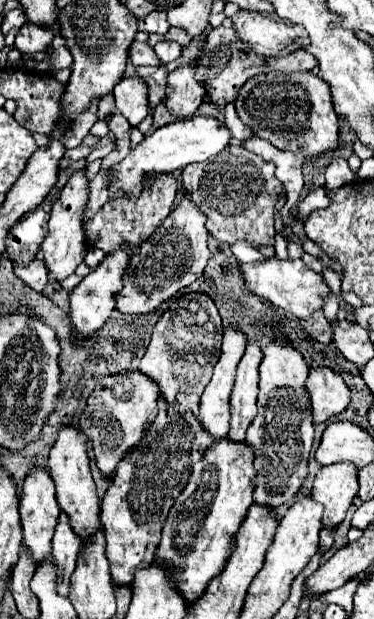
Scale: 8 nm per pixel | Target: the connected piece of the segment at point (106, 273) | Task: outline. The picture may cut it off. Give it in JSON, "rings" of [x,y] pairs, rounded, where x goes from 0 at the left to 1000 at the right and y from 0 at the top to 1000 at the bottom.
{"rings":[[[329,394],[329,401],[313,401],[307,407],[281,410],[281,417],[190,472],[190,504],[184,504],[184,511],[190,511],[190,520],[201,527],[206,553],[222,553],[254,533],[265,533],[286,520],[297,504],[307,501],[307,472],[318,472],[318,465],[329,465],[329,439],[340,436],[340,420],[350,420],[350,414],[366,404],[372,404],[372,397]]]}

